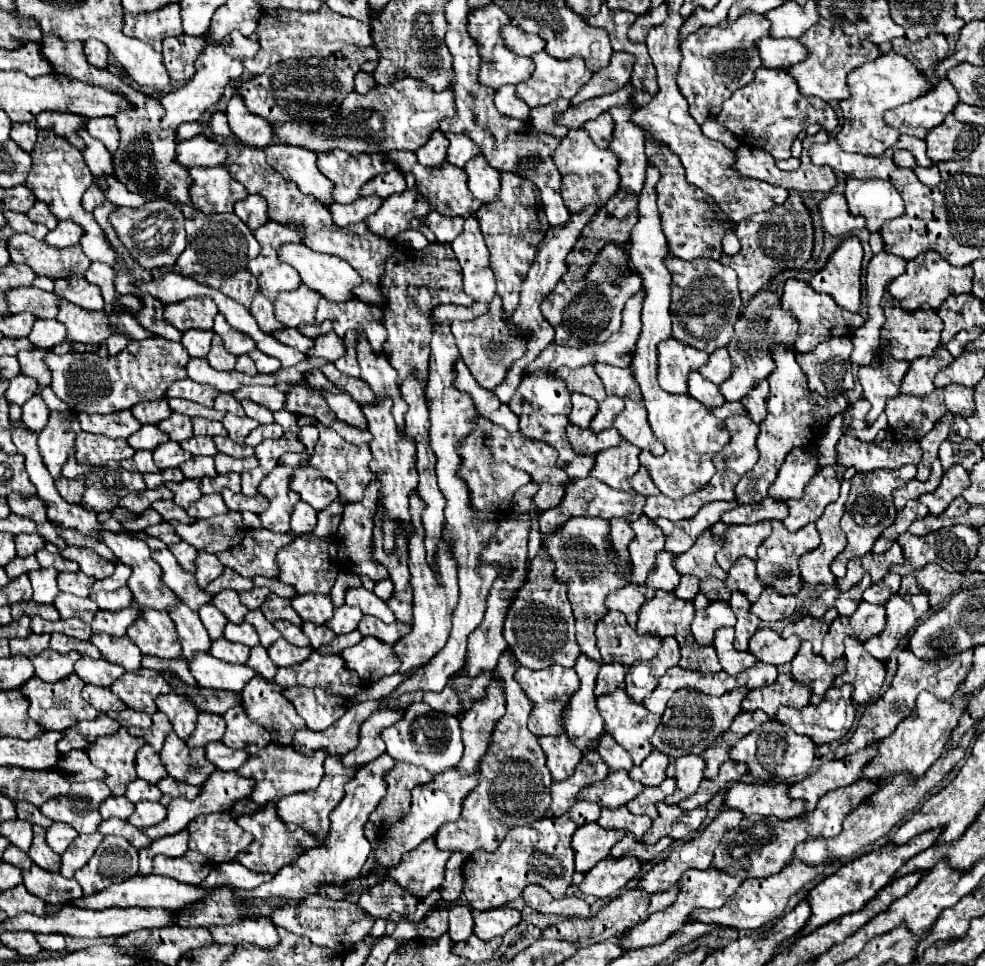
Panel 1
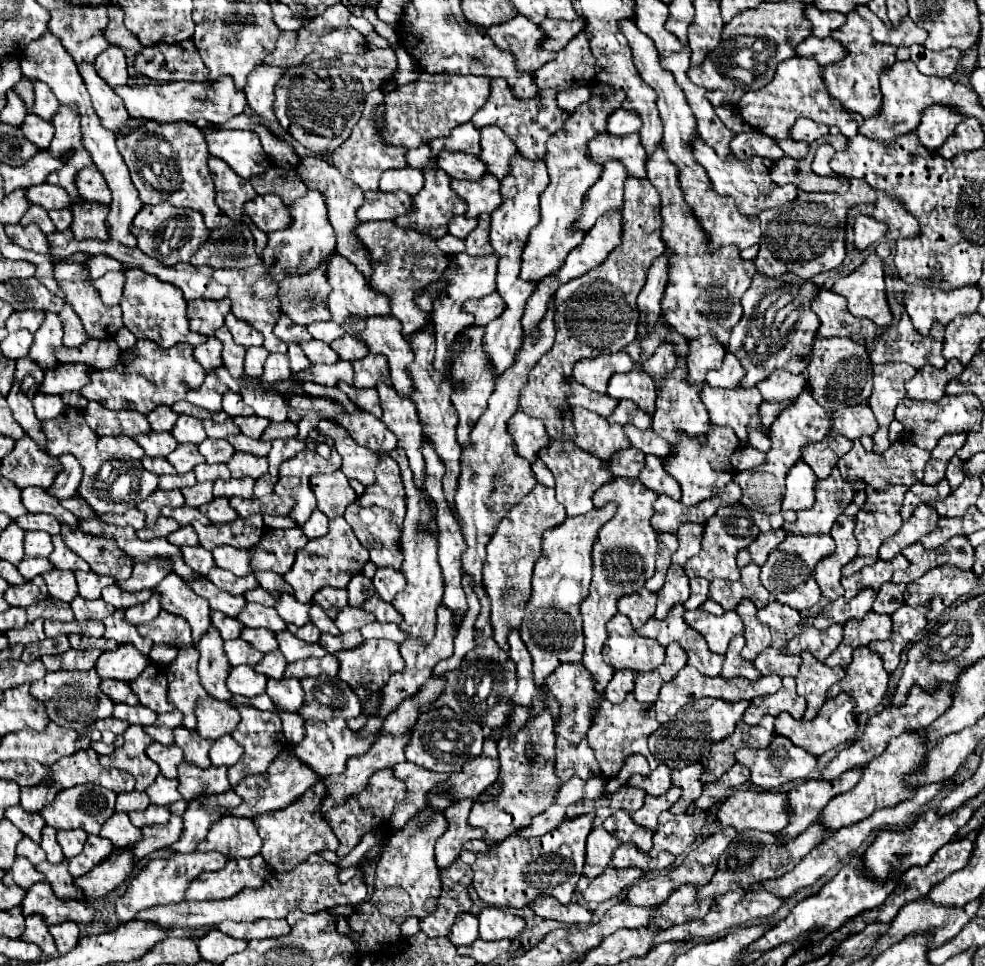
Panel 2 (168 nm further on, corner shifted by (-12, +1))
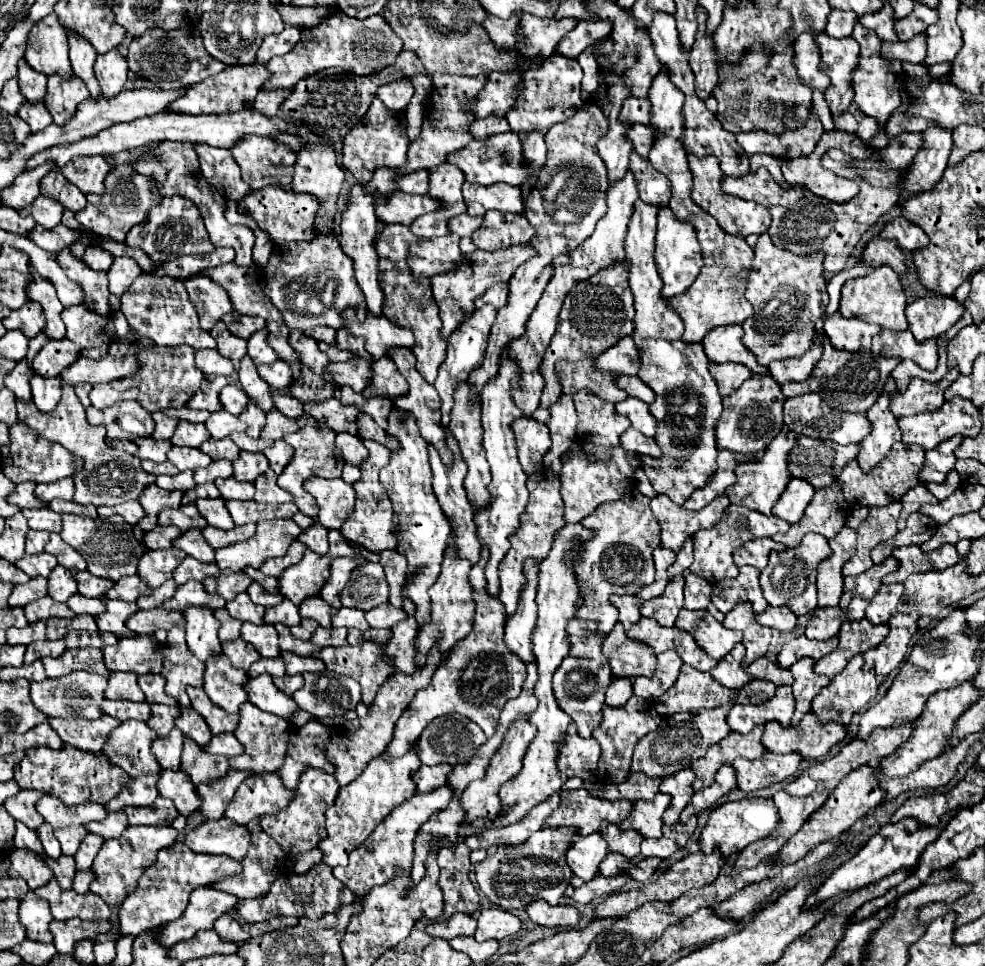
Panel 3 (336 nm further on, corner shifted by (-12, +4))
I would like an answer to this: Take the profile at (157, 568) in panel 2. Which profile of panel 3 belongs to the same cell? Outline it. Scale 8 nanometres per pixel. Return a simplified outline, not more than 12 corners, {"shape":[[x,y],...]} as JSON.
{"shape":[[177,548],[147,550],[139,560],[139,576],[151,588],[171,578],[185,560]]}

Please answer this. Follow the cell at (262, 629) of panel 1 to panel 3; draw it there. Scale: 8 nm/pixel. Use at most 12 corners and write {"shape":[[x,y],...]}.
{"shape":[[247,592],[225,608],[241,622],[261,624],[265,608],[253,604]]}

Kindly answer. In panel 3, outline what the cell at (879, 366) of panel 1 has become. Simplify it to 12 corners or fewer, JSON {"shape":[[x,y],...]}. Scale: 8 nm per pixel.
{"shape":[[895,380],[867,412],[871,432],[859,442],[855,458],[871,472],[891,446],[901,428],[889,406]]}

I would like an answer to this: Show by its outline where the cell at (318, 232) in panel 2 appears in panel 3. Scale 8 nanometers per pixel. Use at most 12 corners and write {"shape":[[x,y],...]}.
{"shape":[[305,144],[291,188],[323,200],[317,228],[335,220],[345,180],[333,146]]}

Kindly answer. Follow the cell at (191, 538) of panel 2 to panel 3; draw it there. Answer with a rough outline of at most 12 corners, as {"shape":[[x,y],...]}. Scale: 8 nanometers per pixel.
{"shape":[[199,530],[183,532],[173,546],[205,564],[215,562],[215,550]]}

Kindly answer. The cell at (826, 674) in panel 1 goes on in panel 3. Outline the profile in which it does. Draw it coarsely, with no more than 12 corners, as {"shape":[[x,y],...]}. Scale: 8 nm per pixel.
{"shape":[[813,660],[791,666],[795,720],[809,712],[811,700],[829,684],[813,672]]}

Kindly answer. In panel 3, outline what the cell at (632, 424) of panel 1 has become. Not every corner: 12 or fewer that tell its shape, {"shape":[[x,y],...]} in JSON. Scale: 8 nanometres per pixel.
{"shape":[[635,428],[621,436],[621,446],[641,456],[661,458],[661,448],[653,438]]}

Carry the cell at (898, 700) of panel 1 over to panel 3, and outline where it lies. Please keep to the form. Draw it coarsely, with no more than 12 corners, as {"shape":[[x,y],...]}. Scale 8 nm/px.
{"shape":[[913,722],[877,728],[837,756],[807,768],[783,790],[809,796],[835,790],[849,772],[895,752]]}

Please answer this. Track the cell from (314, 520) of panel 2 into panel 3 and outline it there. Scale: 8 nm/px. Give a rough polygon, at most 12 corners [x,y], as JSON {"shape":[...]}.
{"shape":[[315,524],[299,540],[319,556],[329,550],[327,530]]}

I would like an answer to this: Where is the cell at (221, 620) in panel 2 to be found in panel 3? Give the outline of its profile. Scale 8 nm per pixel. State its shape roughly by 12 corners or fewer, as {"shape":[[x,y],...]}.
{"shape":[[225,608],[213,612],[221,622],[219,640],[239,638],[241,622],[231,618]]}

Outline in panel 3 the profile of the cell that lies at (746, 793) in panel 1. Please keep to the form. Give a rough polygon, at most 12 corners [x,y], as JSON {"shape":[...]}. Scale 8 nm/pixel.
{"shape":[[773,800],[725,802],[709,814],[701,854],[741,852],[779,818]]}

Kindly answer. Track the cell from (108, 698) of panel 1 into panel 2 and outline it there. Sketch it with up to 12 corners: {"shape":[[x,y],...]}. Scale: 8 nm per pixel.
{"shape":[[113,679],[101,683],[101,691],[113,703],[139,705],[129,683]]}

